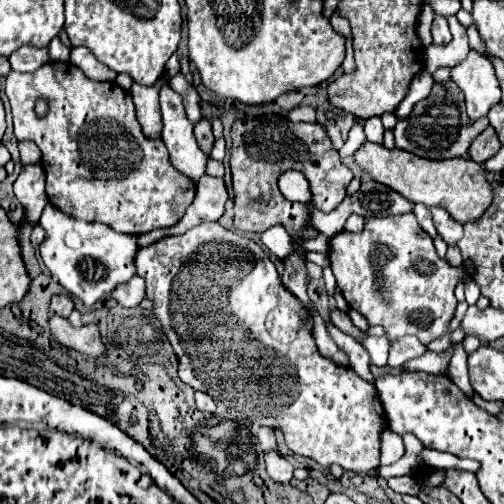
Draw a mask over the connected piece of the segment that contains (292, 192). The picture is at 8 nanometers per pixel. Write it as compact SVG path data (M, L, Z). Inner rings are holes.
M296 171L282 173L278 179L278 187L286 199L292 199L292 201L308 201L310 199L308 181L304 179L304 175L300 175Z

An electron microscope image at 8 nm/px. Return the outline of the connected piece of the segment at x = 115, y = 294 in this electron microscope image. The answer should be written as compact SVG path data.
M132 277L126 283L120 283L112 291L112 299L118 301L122 307L136 307L144 299L144 279Z

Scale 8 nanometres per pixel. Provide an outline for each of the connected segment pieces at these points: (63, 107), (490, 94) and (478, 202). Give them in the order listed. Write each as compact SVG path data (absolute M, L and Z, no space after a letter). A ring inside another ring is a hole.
M46 63L42 65L40 69L36 71L30 71L30 73L20 73L20 71L10 71L8 77L6 77L6 95L8 95L8 101L10 101L10 107L12 107L12 117L14 117L14 133L16 133L16 139L18 141L34 141L40 151L42 151L42 167L44 167L44 173L46 173L46 195L50 199L50 203L54 207L60 207L60 211L64 211L66 215L72 215L76 219L82 219L82 221L98 221L98 223L106 223L108 227L112 227L114 231L120 231L120 233L130 233L130 235L142 235L142 233L148 233L152 229L158 229L158 227L172 227L176 225L184 211L188 209L188 205L192 203L194 199L194 193L196 193L196 183L192 183L192 179L188 179L186 175L182 175L180 171L176 171L168 159L168 151L162 143L162 139L146 139L142 129L140 129L140 123L136 121L136 115L134 115L134 103L132 103L132 95L124 89L120 89L116 83L100 83L100 81L92 81L88 79L76 65L72 63ZM38 99L46 99L48 103L48 111L44 117L38 117L36 115L36 101Z
M470 49L468 57L452 69L450 77L466 95L466 113L470 119L484 117L488 109L502 97L488 53L484 55L476 49Z
M366 141L354 153L354 161L370 179L388 185L390 189L398 191L402 197L406 197L412 203L424 203L426 207L444 207L460 223L478 219L492 203L488 175L472 159L456 157L456 159L432 161L432 159L410 155L408 151L398 147L386 149L384 145Z

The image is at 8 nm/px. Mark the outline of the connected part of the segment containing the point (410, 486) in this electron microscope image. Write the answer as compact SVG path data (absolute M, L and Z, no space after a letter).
M390 477L386 479L388 487L394 489L396 493L408 493L408 495L418 495L420 485L412 477Z

